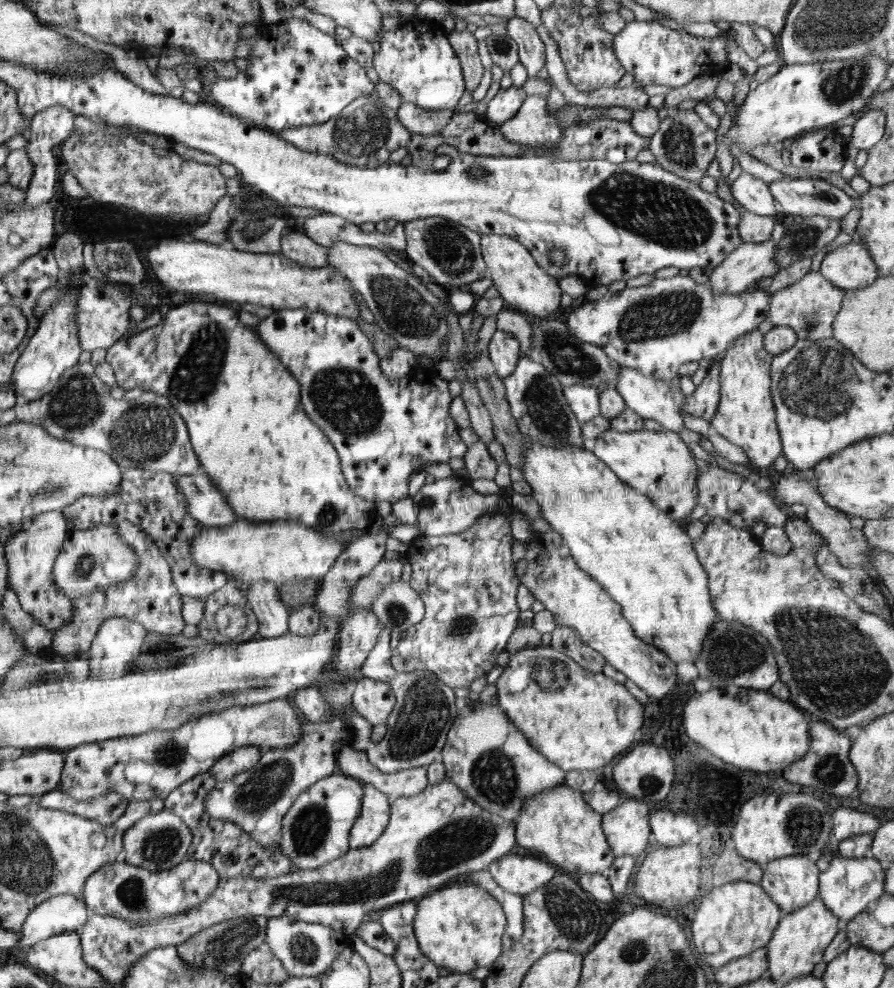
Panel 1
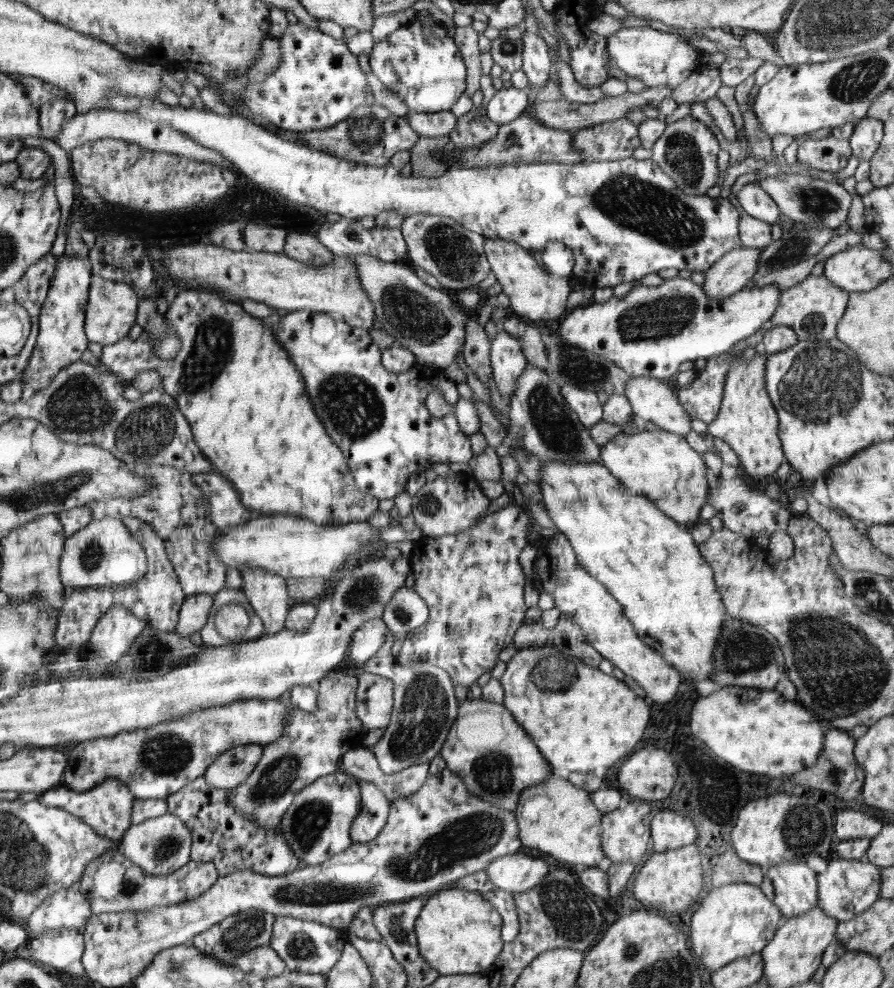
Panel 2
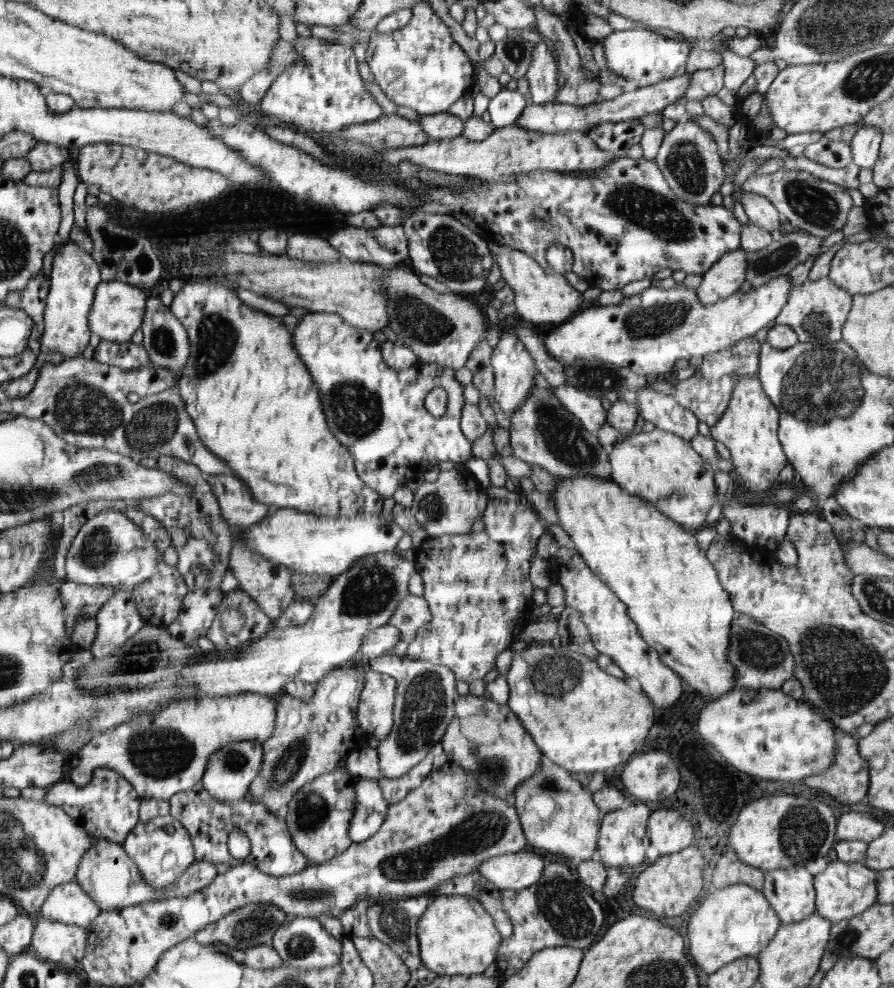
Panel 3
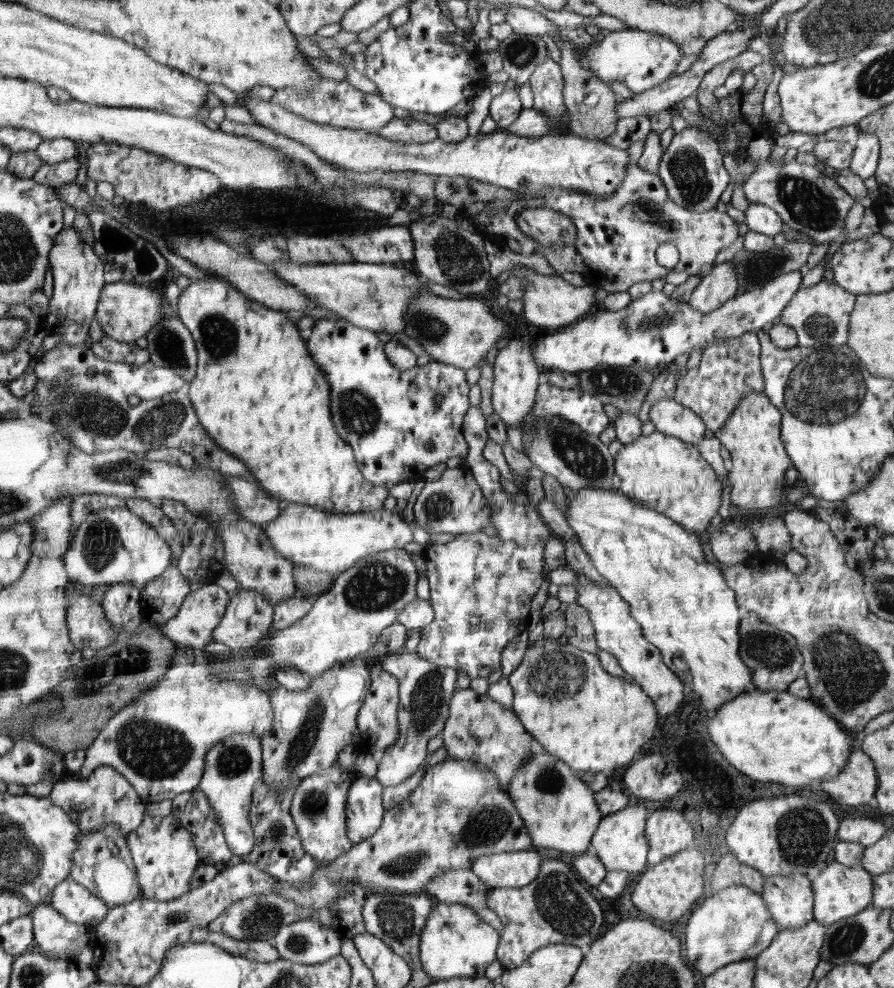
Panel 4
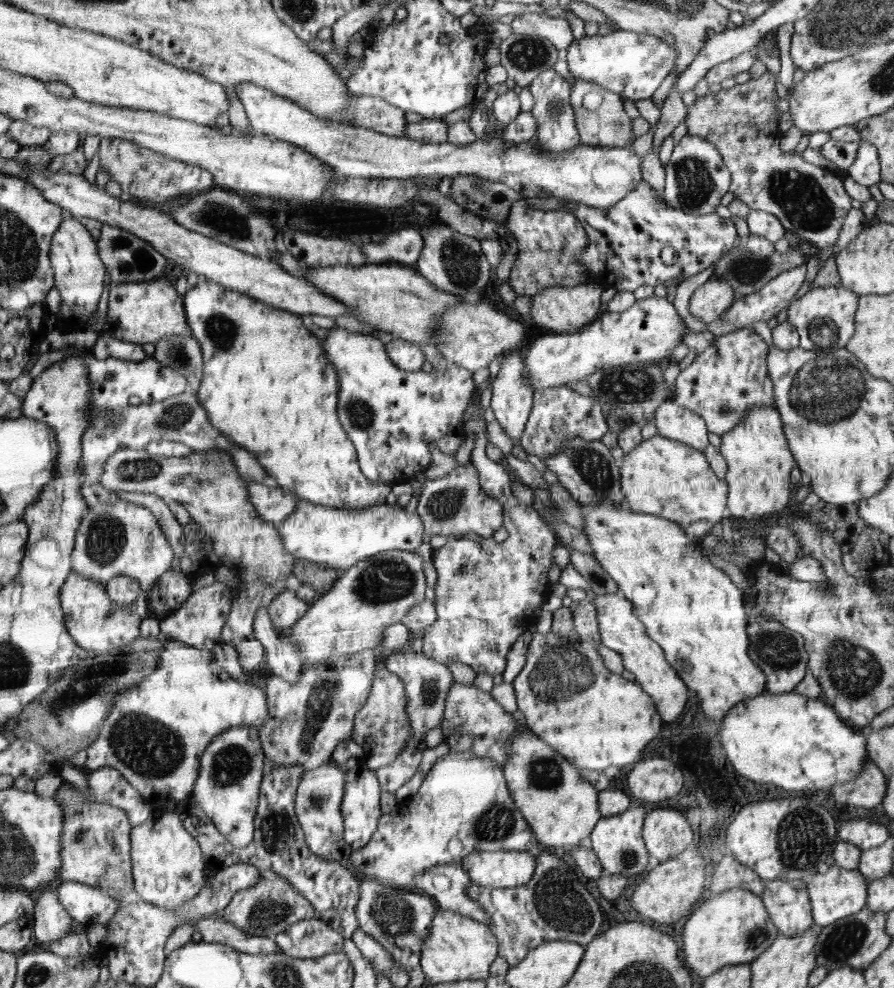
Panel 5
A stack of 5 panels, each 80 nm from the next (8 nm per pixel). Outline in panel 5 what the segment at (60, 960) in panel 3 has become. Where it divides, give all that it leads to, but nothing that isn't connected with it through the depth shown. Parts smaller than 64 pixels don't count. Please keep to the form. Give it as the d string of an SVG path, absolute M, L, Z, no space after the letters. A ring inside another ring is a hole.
M56 885L43 888L36 897L32 918L34 936L39 947L46 947L51 942L70 935L73 929L74 920L61 904Z

